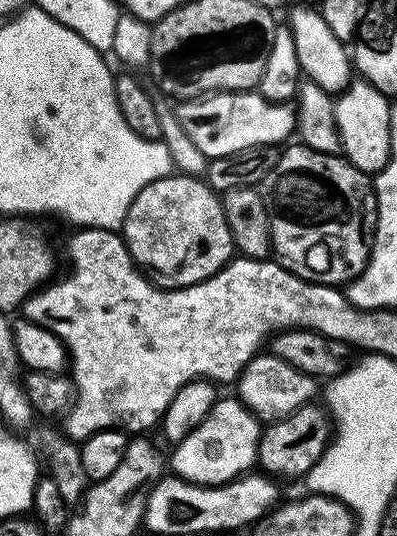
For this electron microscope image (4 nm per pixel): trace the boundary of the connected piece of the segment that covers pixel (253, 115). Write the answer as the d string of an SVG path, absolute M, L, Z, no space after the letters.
M253 90L210 93L205 97L180 101L174 107L174 113L189 142L193 142L193 146L197 146L197 150L201 150L201 154L211 162L223 160L226 156L238 157L250 148L262 150L282 145L283 136L295 132L292 107L285 102L270 102Z

